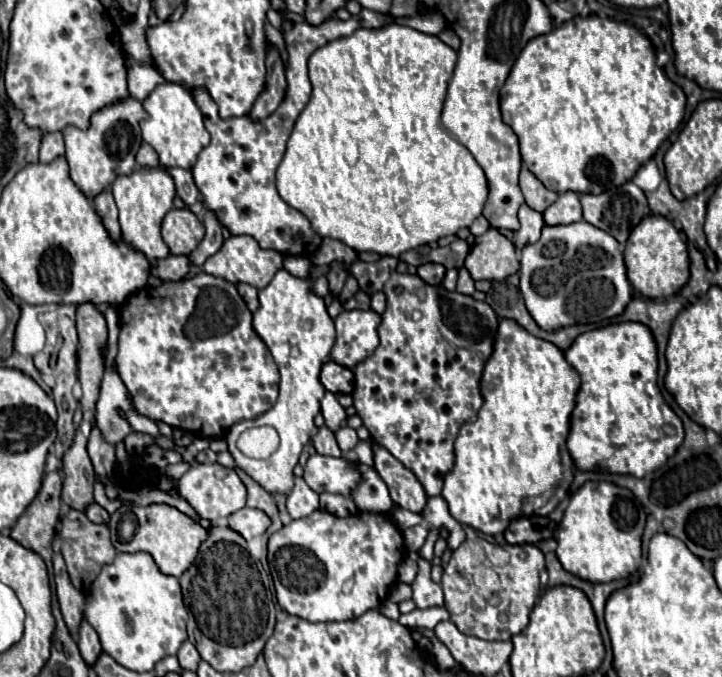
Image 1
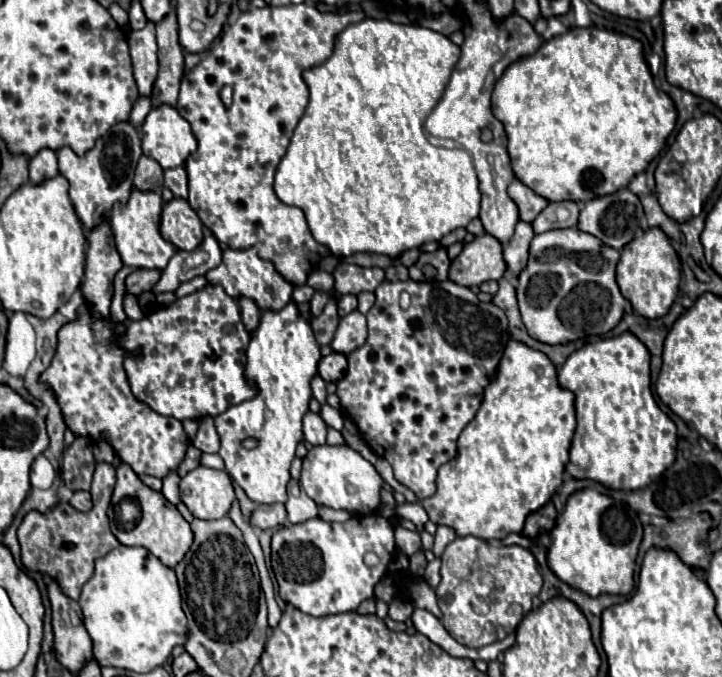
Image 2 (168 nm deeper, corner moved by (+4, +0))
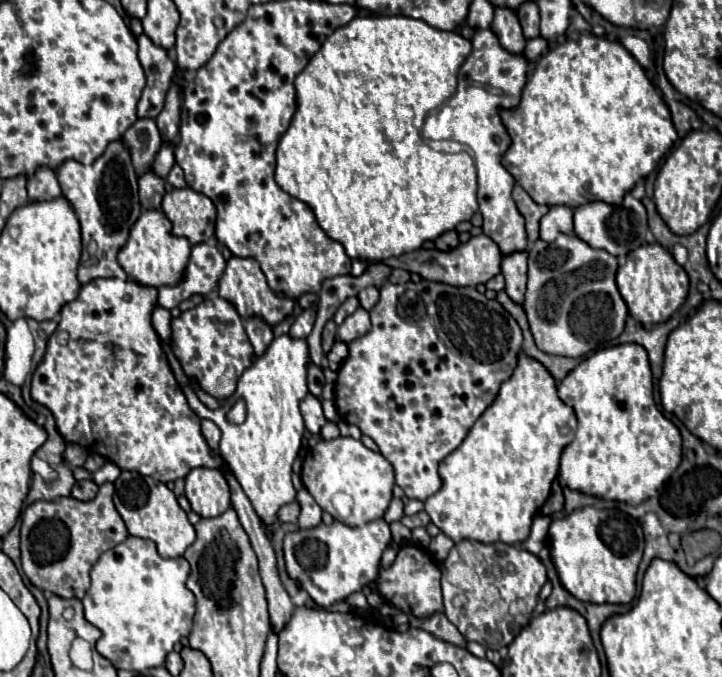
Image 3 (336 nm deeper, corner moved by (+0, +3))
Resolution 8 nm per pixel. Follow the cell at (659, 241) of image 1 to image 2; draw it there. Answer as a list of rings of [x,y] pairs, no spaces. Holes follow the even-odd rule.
[[[651,227],[641,237],[633,239],[625,249],[621,251],[621,259],[617,263],[617,285],[625,299],[629,299],[635,313],[641,313],[641,317],[657,319],[669,313],[681,283],[681,263],[671,247],[667,235]]]

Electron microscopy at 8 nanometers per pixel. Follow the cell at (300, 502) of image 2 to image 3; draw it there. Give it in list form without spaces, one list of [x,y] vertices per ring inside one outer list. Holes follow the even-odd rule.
[[[301,488],[297,492],[297,502],[301,506],[301,514],[299,514],[299,526],[301,528],[313,528],[321,522],[321,508],[317,506],[317,502],[313,500],[313,496]]]

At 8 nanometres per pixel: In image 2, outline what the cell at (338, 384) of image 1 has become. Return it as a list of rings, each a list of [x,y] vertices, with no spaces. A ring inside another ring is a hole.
[[[331,351],[329,355],[321,357],[317,369],[319,369],[319,375],[325,381],[339,381],[345,375],[345,369],[347,369],[347,357],[343,353]]]

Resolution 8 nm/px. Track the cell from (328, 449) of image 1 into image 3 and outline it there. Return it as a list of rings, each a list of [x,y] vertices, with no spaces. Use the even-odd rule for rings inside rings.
[[[307,394],[307,398],[301,402],[301,414],[303,414],[303,420],[305,420],[305,426],[311,434],[319,434],[321,428],[327,424],[325,416],[323,416],[323,410],[321,410],[321,402],[319,398]]]

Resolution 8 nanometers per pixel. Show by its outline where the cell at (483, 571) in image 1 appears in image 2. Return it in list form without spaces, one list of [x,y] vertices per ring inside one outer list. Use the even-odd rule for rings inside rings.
[[[473,535],[457,537],[447,545],[441,561],[441,583],[435,589],[443,611],[441,623],[451,637],[469,647],[483,647],[513,633],[543,585],[533,553],[519,545],[491,545]]]

